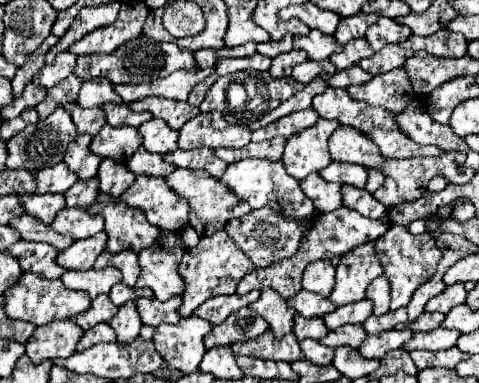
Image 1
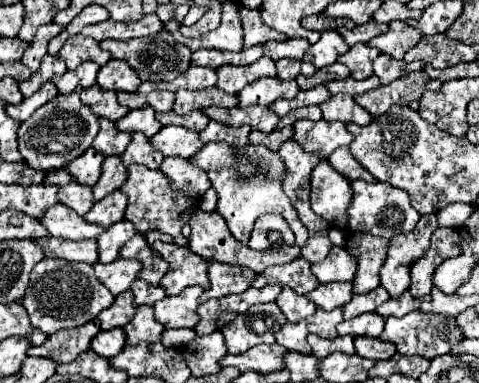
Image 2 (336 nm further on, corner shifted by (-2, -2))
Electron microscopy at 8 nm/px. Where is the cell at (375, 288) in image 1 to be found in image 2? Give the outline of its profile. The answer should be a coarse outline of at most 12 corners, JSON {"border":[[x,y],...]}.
{"border":[[423,215],[391,239],[381,285],[391,299],[407,291],[409,265],[427,251],[437,227]]}

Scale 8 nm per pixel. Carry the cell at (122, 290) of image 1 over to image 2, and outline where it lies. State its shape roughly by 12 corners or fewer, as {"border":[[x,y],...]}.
{"border":[[133,281],[135,307],[153,305],[165,297],[159,285]]}

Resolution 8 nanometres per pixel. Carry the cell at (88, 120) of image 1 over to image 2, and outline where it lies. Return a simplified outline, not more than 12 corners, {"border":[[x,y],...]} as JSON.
{"border":[[97,85],[81,91],[81,103],[93,115],[111,121],[129,111],[117,103],[115,91]]}

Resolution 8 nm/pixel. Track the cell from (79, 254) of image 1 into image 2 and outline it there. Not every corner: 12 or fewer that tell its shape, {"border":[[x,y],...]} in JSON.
{"border":[[119,221],[99,235],[99,263],[117,259],[135,235],[129,221]]}

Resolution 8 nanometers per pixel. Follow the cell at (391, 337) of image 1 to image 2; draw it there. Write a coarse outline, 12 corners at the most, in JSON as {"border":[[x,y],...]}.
{"border":[[387,317],[383,341],[433,359],[463,341],[455,319]]}

